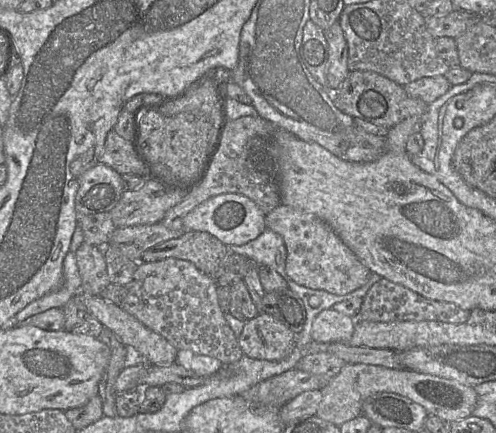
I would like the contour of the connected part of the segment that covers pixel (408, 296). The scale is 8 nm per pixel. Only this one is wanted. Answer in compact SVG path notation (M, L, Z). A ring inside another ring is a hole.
M382 278L368 290L363 297L358 314L352 317L373 322L440 321L462 324L468 320L469 316L469 310L461 309L454 303L425 298L403 285Z

